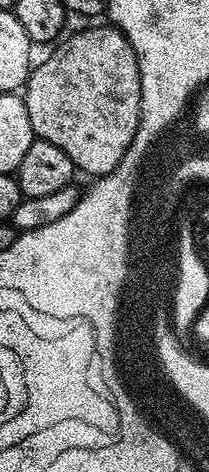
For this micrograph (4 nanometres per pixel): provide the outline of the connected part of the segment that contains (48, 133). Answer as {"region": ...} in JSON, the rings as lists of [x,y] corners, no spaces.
{"region":[[[106,27],[83,28],[56,43],[48,51],[52,52],[32,67],[25,85],[29,122],[36,137],[57,146],[57,150],[65,150],[76,169],[80,173],[88,172],[91,178],[107,178],[115,171],[130,143],[136,140],[141,114],[141,74],[137,54],[120,28]]]}

